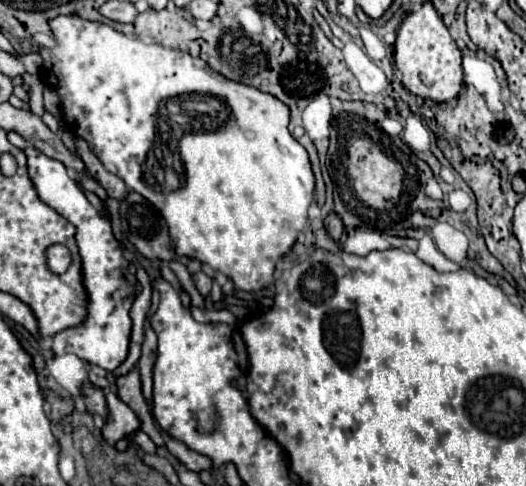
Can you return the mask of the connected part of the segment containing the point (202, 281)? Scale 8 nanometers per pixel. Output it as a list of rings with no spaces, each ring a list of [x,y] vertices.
[[[196,273],[194,277],[194,283],[196,283],[196,289],[202,293],[202,297],[208,297],[210,295],[210,287],[212,287],[212,279],[206,275],[206,273]]]

